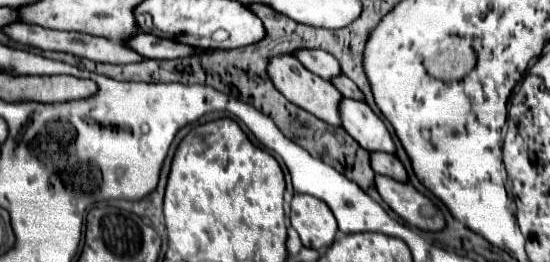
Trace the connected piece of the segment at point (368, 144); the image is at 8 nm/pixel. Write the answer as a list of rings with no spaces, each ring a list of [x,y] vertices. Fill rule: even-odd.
[[[344,98],[340,104],[342,128],[368,152],[394,154],[396,146],[386,124],[364,102]]]

